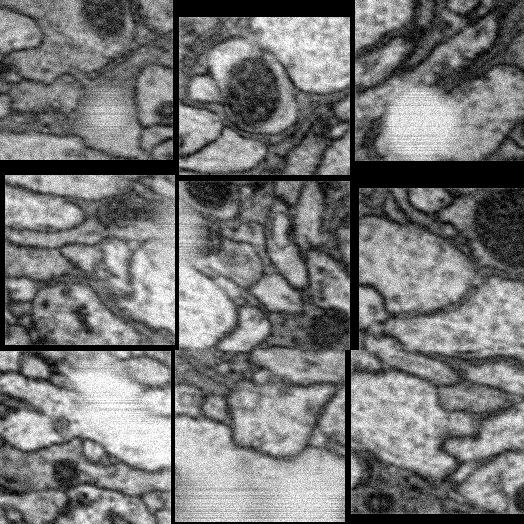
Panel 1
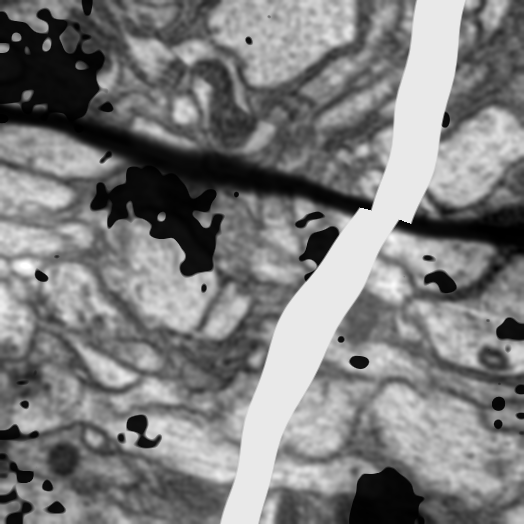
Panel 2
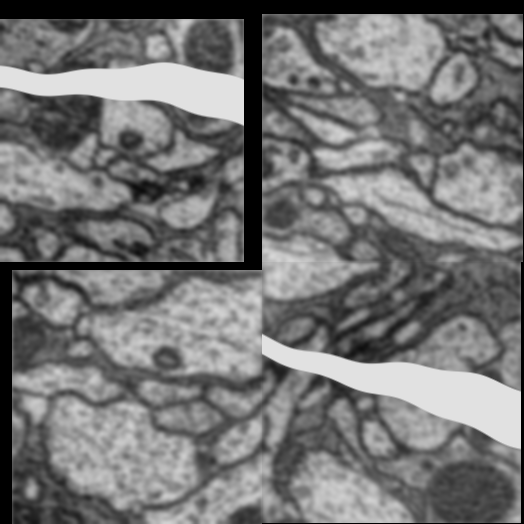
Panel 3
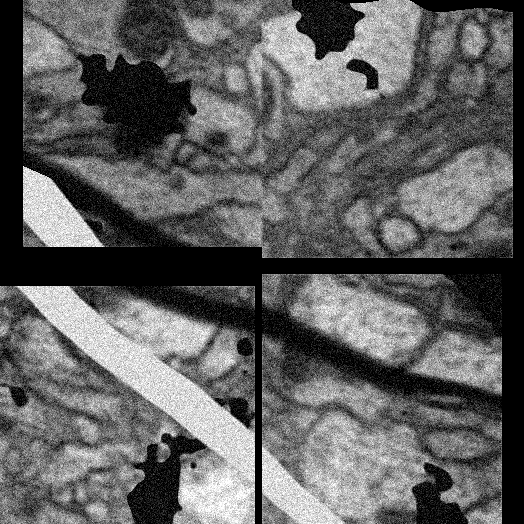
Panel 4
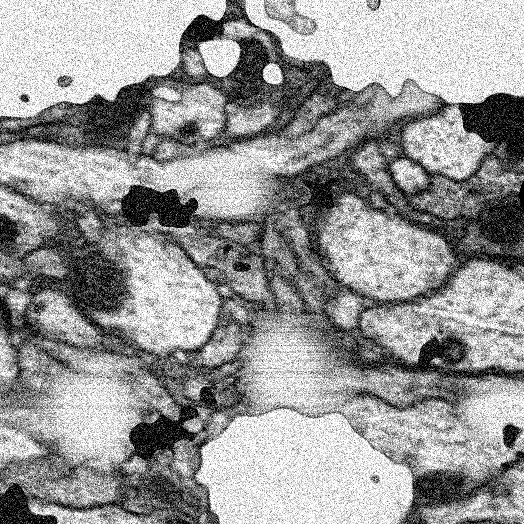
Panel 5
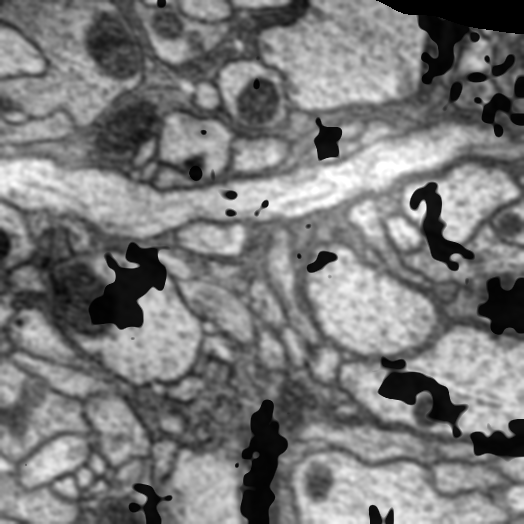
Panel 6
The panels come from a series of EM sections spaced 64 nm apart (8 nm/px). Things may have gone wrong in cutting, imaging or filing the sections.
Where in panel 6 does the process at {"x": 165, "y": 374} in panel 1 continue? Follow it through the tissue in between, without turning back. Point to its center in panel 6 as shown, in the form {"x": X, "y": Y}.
{"x": 70, "y": 381}

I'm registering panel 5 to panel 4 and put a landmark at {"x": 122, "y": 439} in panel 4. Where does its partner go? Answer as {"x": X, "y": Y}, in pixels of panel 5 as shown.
{"x": 154, "y": 396}

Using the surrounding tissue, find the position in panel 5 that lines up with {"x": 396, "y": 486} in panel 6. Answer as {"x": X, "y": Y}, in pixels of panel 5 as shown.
{"x": 429, "y": 427}

